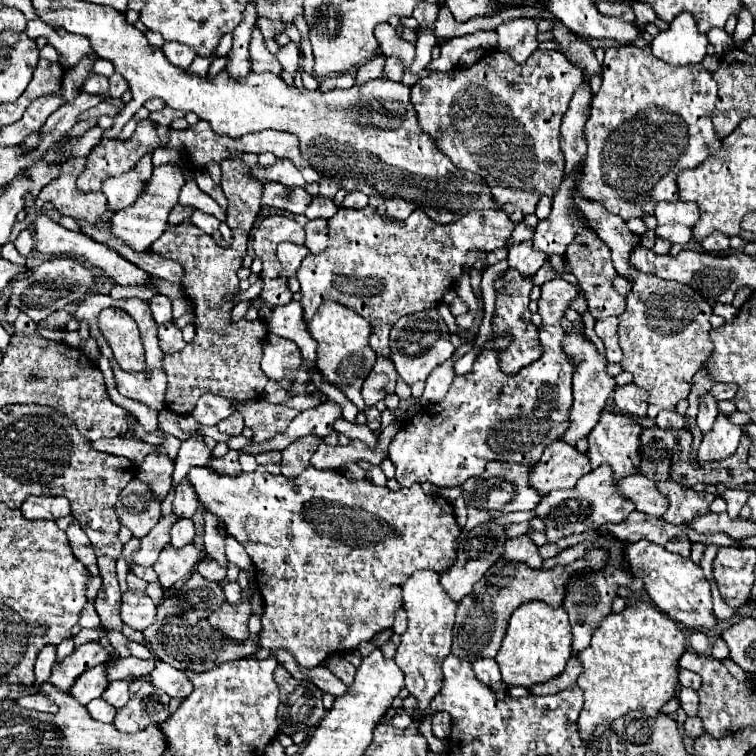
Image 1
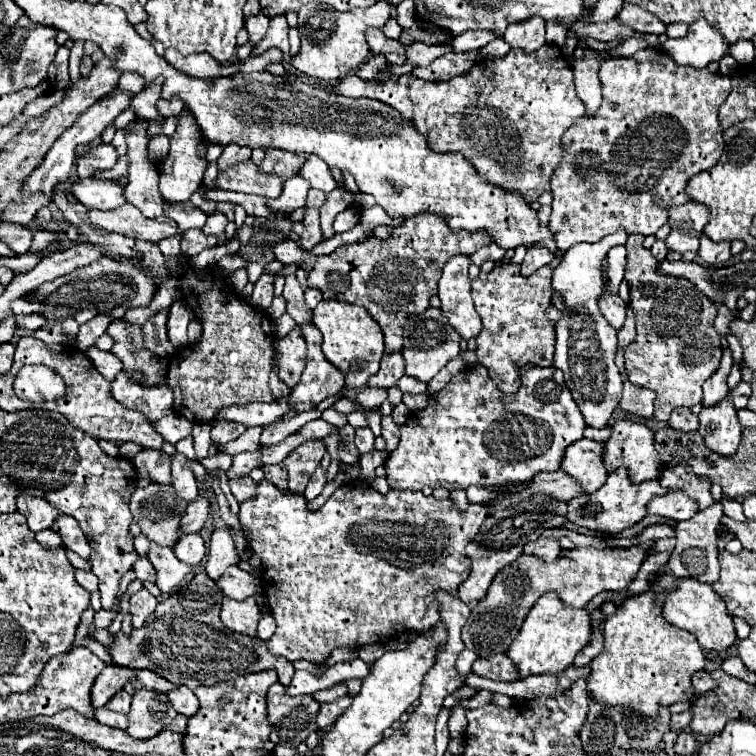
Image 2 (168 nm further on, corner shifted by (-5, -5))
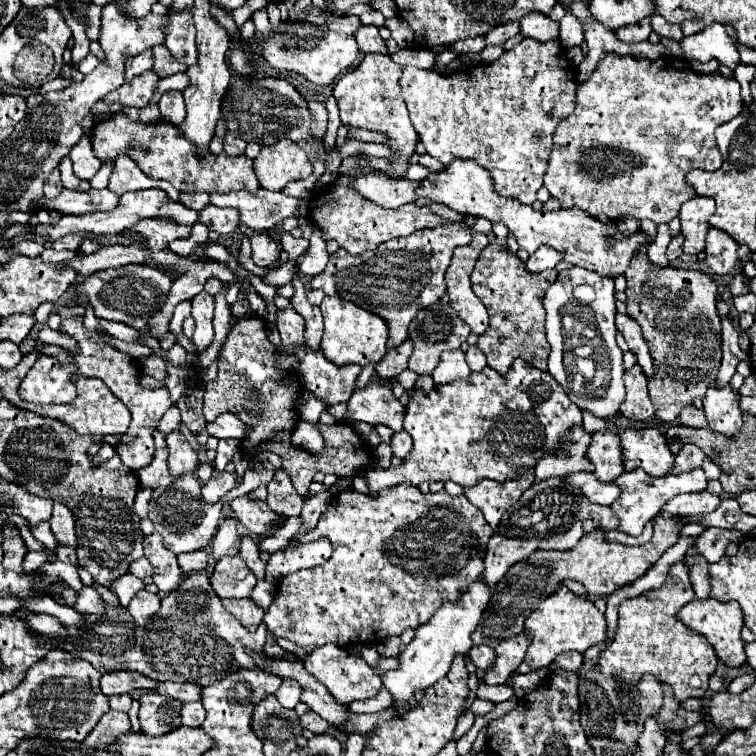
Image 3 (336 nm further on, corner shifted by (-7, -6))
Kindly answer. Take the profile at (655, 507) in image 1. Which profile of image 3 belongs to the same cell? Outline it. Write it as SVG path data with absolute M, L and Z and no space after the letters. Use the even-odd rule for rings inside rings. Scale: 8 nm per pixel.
M698 492L698 494L678 494L670 498L662 512L672 516L690 516L690 514L708 514L714 512L720 504L720 496L710 492Z

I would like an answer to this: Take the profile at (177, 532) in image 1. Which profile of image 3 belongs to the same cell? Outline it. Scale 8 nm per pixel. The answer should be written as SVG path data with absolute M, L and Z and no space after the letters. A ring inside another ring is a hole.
M194 550L194 552L186 552L186 554L178 554L178 564L186 574L192 574L196 570L204 570L206 568L206 550Z

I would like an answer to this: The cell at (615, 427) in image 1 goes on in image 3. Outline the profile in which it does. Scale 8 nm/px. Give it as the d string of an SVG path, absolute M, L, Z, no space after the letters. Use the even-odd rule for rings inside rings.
M658 428L624 430L620 434L624 470L642 468L650 476L664 476L672 468L674 454L668 450L666 438Z

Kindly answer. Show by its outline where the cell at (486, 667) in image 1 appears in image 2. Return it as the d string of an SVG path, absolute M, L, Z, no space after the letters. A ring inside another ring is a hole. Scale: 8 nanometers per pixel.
M496 653L494 657L478 657L472 665L472 673L494 679L494 681L518 681L518 669L514 669L514 663L502 655Z

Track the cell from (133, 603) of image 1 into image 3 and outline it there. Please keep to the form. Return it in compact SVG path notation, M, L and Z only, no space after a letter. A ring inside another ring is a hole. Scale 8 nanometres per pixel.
M140 590L140 592L132 598L132 602L128 604L126 610L130 612L130 616L132 616L132 620L134 620L136 626L144 626L146 620L148 620L152 614L158 612L158 608L160 608L160 596L158 596L158 594L150 594L150 592L146 592L146 590Z

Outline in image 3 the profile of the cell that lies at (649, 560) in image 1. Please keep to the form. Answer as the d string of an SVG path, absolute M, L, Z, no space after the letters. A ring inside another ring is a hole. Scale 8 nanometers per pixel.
M706 598L706 600L692 600L688 604L684 604L680 608L678 620L684 622L688 628L696 630L698 634L702 634L704 638L708 638L708 642L712 644L716 656L728 664L728 666L740 666L746 662L746 654L744 654L744 640L740 638L740 630L744 626L742 620L742 610L738 602L718 602L716 598Z

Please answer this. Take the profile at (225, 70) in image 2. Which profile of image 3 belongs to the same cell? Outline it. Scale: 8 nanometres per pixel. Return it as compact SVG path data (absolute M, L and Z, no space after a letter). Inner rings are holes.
M164 44L160 46L154 46L152 48L154 52L154 72L160 74L160 76L170 76L170 74L176 74L176 72L184 72L186 66L176 62L176 58L170 54L170 50L166 50Z

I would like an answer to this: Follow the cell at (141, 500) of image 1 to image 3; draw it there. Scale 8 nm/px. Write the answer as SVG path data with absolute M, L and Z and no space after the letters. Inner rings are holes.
M184 474L180 482L172 484L170 492L156 494L150 500L150 520L154 522L156 530L164 536L164 546L174 554L204 548L216 534L220 510L222 510L222 502L208 506L200 498L200 482L194 478L194 474Z

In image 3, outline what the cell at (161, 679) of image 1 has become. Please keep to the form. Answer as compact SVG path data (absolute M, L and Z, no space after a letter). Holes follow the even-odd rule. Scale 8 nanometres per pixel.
M184 702L180 716L182 716L182 724L184 726L198 728L206 718L206 710L204 710L202 702Z

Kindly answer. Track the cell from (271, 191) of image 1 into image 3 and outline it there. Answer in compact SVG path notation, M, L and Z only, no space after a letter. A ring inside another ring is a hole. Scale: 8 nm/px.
M196 192L196 194L180 194L180 202L182 202L186 208L202 210L204 206L210 204L210 194L204 194L204 192Z

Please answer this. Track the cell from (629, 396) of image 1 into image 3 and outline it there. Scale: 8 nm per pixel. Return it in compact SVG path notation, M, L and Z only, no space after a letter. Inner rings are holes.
M638 364L624 372L624 384L626 400L622 402L620 412L632 420L648 420L650 416L654 416L654 404L648 394L646 376Z

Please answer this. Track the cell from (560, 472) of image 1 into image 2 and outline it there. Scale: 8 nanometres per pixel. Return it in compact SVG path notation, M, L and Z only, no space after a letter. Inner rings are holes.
M590 439L576 441L566 449L560 469L572 475L586 493L598 491L608 477L608 471L602 465L602 443Z

